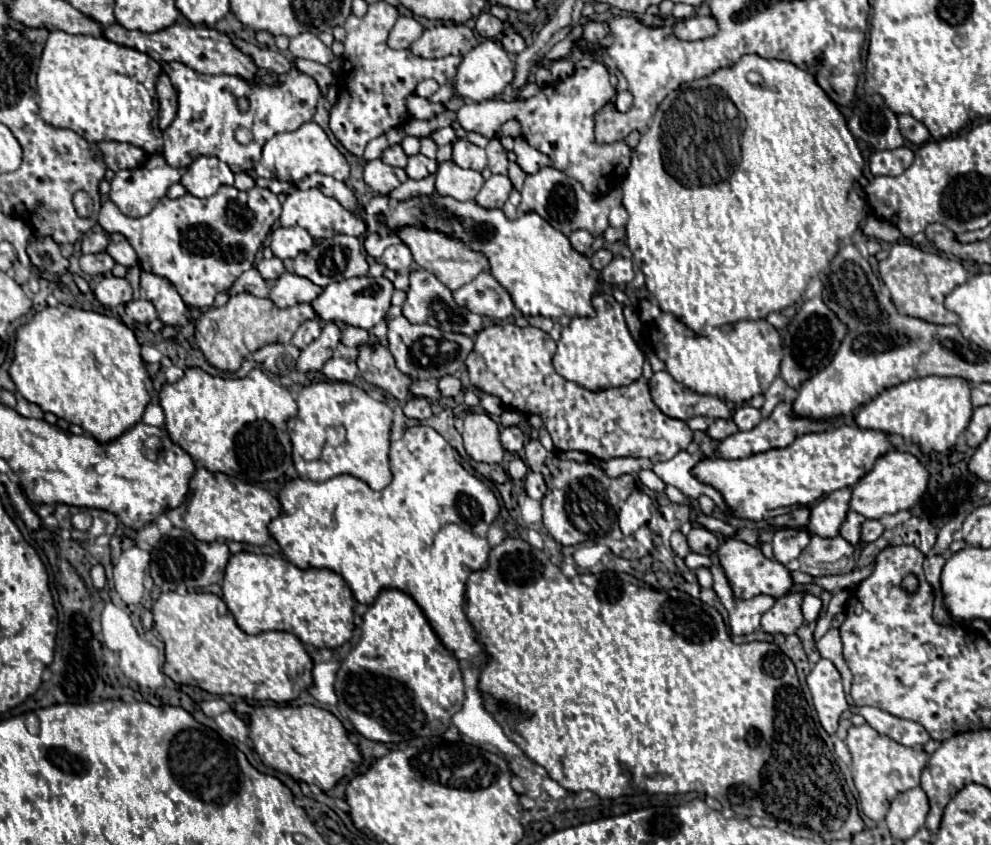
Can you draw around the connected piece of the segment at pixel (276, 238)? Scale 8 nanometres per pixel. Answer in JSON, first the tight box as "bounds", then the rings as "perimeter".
{"bounds":[270,226,314,260],"perimeter":[[[280,226],[272,232],[272,238],[270,238],[270,248],[274,256],[282,260],[294,258],[298,256],[298,252],[310,252],[312,246],[314,246],[312,236],[300,226],[292,226],[292,228]]]}

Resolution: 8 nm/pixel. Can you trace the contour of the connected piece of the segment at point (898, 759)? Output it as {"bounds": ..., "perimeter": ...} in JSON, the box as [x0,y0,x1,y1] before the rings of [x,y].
{"bounds":[846,724,926,822],"perimeter":[[[868,724],[864,726],[852,726],[848,730],[848,738],[846,738],[846,746],[852,754],[852,778],[854,778],[854,786],[858,790],[860,796],[860,806],[862,812],[874,820],[874,822],[882,822],[890,802],[894,800],[896,794],[916,788],[920,784],[920,772],[926,766],[926,752],[916,746],[916,748],[908,748],[902,746],[894,740],[890,740],[888,736],[878,734],[874,728],[870,728]]]}

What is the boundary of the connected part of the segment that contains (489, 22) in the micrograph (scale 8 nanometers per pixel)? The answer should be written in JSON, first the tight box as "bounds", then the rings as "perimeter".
{"bounds":[476,12,504,38],"perimeter":[[[482,12],[476,20],[476,30],[482,38],[496,38],[502,34],[504,22],[500,22],[496,16],[492,16],[490,12]]]}

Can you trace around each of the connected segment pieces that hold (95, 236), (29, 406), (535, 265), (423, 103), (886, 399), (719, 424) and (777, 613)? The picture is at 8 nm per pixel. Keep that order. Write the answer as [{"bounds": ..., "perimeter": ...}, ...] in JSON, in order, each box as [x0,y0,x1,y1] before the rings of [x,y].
[{"bounds":[82,232,108,254],"perimeter":[[[88,232],[82,238],[82,254],[96,254],[96,252],[104,252],[108,246],[108,236],[102,232]]]},{"bounds":[16,394,44,418],"perimeter":[[[16,394],[16,398],[18,398],[18,404],[16,404],[16,412],[18,412],[18,414],[22,414],[22,416],[26,416],[26,418],[44,418],[44,412],[42,412],[40,406],[28,402],[28,400],[22,398],[20,394]]]},{"bounds":[384,194,600,320],"perimeter":[[[430,194],[392,202],[384,218],[390,234],[396,234],[404,226],[418,226],[462,240],[470,250],[482,252],[488,258],[490,274],[510,294],[514,306],[524,316],[542,314],[554,320],[576,314],[594,316],[590,300],[600,288],[598,272],[590,268],[590,260],[586,256],[574,252],[560,230],[552,228],[536,212],[510,220],[502,210],[482,208],[474,200],[458,202],[450,196]]]},{"bounds":[406,96,446,120],"perimeter":[[[410,96],[406,100],[406,106],[408,106],[408,112],[418,118],[418,120],[430,120],[434,116],[438,116],[440,112],[446,110],[444,104],[434,104],[430,102],[428,98],[420,98],[420,96]]]},{"bounds":[856,376,972,452],"perimeter":[[[926,376],[920,380],[910,380],[898,384],[874,400],[864,404],[856,414],[856,424],[864,430],[880,430],[888,434],[900,434],[906,440],[918,444],[918,448],[928,452],[946,452],[966,430],[972,416],[970,404],[970,384],[962,378],[940,378]]]},{"bounds":[706,420,738,440],"perimeter":[[[710,420],[706,434],[714,440],[724,440],[738,432],[738,426],[732,420]]]},{"bounds":[760,592,804,636],"perimeter":[[[790,592],[786,596],[778,598],[776,604],[762,616],[760,628],[772,636],[794,634],[804,624],[800,604],[802,604],[800,592]]]}]

